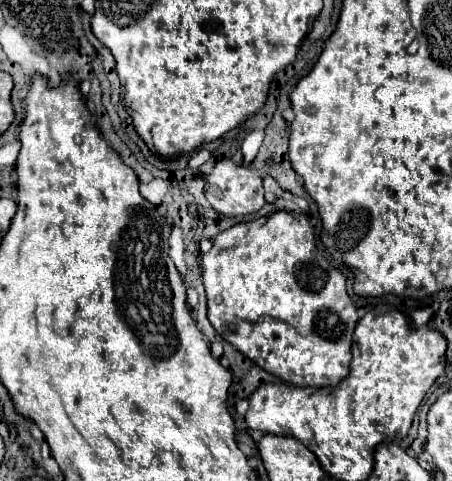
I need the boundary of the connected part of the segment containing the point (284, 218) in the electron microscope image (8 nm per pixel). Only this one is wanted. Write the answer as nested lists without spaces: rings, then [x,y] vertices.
[[[286,210],[224,230],[212,240],[212,250],[202,256],[208,320],[214,330],[260,368],[300,388],[336,386],[348,376],[352,334],[358,322],[356,308],[346,292],[346,276],[334,268],[320,268],[314,256],[316,240],[308,216]]]

